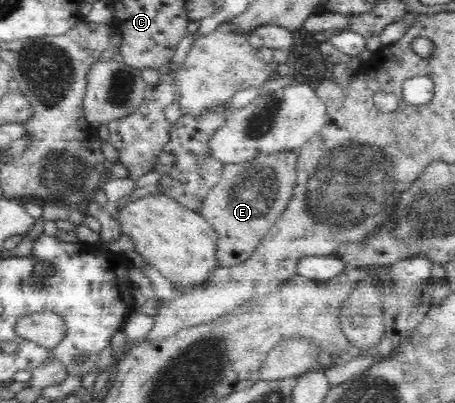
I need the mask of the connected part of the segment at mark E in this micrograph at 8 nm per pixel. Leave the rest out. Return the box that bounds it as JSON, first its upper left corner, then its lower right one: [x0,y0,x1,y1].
[200,150,296,267]

